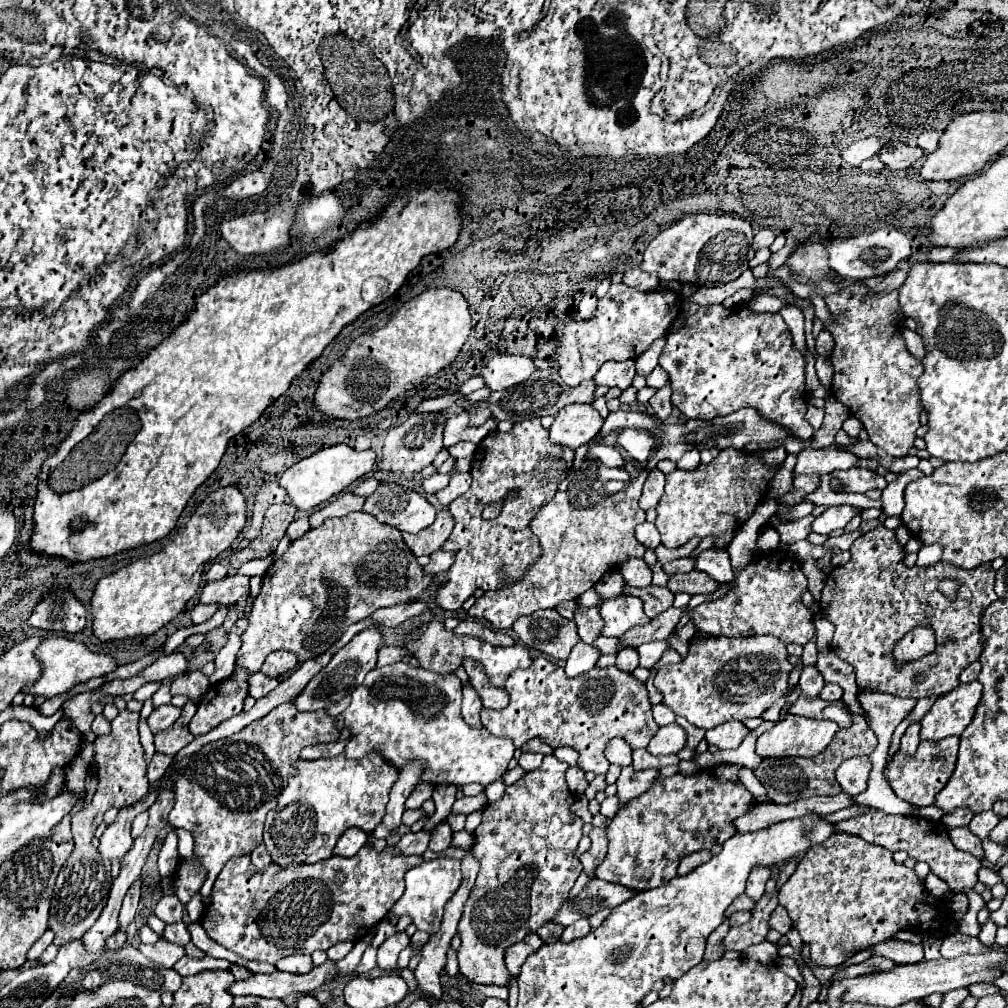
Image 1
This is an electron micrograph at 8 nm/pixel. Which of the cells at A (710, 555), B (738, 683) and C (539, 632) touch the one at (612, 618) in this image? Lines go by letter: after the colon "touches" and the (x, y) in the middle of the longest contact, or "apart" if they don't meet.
A: apart
B: apart
C: apart

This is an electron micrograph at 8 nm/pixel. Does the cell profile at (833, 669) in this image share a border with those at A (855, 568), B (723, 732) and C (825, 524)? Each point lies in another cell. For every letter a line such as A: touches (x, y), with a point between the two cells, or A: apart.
A: touches (848, 663)
B: apart
C: apart

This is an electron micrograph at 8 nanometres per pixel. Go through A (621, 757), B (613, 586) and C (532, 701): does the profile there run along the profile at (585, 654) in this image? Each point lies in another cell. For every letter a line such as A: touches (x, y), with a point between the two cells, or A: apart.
A: apart
B: apart
C: touches (576, 676)

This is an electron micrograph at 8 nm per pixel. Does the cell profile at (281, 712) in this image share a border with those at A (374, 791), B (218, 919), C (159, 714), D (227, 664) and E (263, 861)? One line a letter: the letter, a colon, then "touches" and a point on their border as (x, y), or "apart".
A: touches (277, 798)
B: touches (221, 870)
C: apart
D: apart
E: touches (254, 848)

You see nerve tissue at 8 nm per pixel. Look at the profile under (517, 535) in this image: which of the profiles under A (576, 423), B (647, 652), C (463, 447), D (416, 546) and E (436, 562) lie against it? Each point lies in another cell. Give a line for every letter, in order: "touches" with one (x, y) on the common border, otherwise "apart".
A: touches (558, 444)
B: apart
C: touches (474, 452)
D: touches (453, 525)
E: touches (454, 557)

